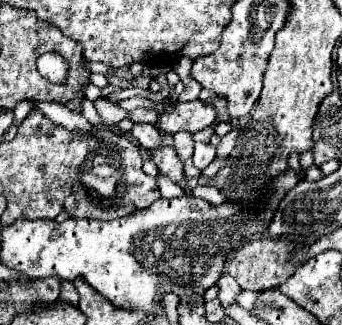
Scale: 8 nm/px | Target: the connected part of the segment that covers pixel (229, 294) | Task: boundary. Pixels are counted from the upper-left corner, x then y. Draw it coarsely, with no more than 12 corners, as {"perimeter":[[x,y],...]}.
{"perimeter":[[223,270],[221,280],[215,284],[219,288],[219,302],[229,306],[241,292],[237,282],[229,278]]}

